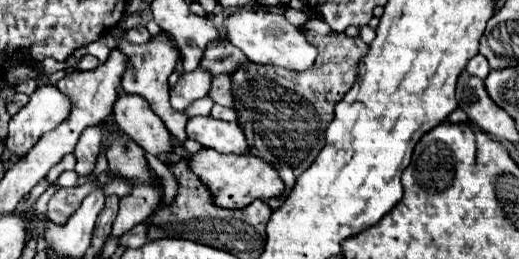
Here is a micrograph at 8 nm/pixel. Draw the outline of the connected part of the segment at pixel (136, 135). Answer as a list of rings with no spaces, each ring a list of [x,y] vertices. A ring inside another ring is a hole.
[[[123,93],[113,107],[113,117],[117,127],[135,139],[135,143],[139,143],[147,153],[161,155],[173,151],[167,127],[137,95]]]

